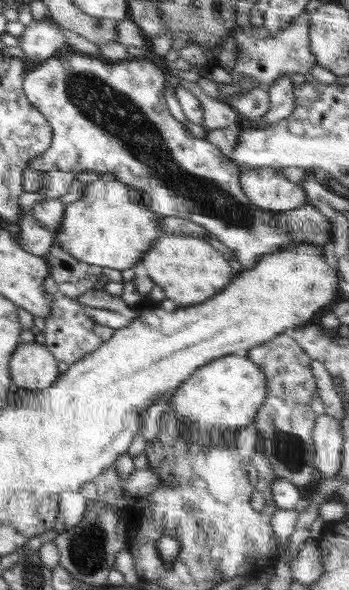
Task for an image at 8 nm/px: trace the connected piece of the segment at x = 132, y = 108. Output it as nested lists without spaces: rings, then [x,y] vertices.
[[[73,50],[31,66],[26,72],[22,88],[27,99],[39,110],[53,131],[51,146],[47,152],[27,164],[39,171],[62,171],[71,173],[113,173],[115,181],[133,187],[143,202],[159,217],[180,217],[212,232],[225,244],[235,260],[245,270],[253,268],[261,256],[285,250],[290,245],[311,243],[332,245],[332,223],[315,206],[309,203],[297,209],[271,213],[253,205],[241,189],[240,169],[227,159],[208,140],[191,134],[185,124],[175,120],[164,96],[166,74],[150,60],[129,57],[125,61],[109,61],[91,57]]]

